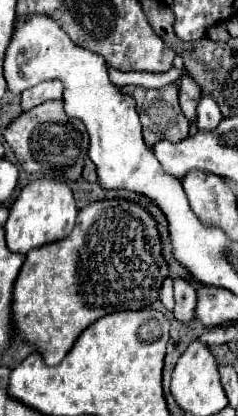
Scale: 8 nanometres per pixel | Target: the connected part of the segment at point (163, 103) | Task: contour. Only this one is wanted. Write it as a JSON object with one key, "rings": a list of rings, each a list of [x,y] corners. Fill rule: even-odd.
{"rings":[[[177,83],[161,89],[145,89],[137,85],[121,87],[123,93],[137,101],[137,111],[143,125],[143,137],[149,145],[159,139],[179,143],[189,137],[189,121],[179,109]]]}

